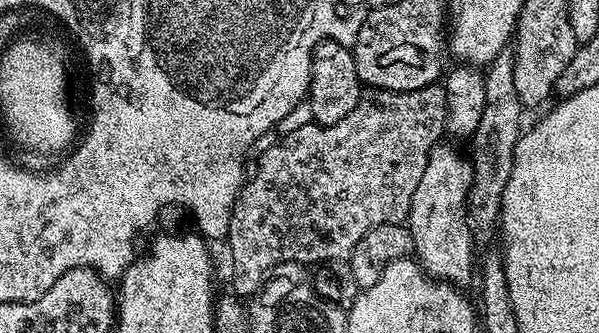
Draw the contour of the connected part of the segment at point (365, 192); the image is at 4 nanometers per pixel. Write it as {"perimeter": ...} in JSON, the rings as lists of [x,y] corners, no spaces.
{"perimeter":[[[433,84],[426,88],[417,90],[377,90],[369,89],[361,93],[358,100],[358,108],[346,116],[346,120],[338,120],[338,124],[329,126],[317,126],[315,122],[306,124],[306,128],[294,128],[294,132],[283,135],[266,152],[262,152],[256,159],[256,171],[251,171],[250,177],[245,181],[244,187],[240,189],[239,196],[236,197],[234,212],[230,216],[230,228],[226,245],[228,254],[232,257],[232,270],[236,273],[236,279],[232,286],[237,295],[255,296],[262,285],[260,274],[267,275],[275,271],[276,267],[287,262],[299,262],[301,264],[336,264],[336,261],[351,258],[358,240],[370,232],[370,228],[378,228],[382,224],[407,223],[408,213],[414,200],[414,192],[418,192],[418,180],[422,180],[422,172],[426,172],[426,164],[432,156],[432,150],[441,141],[440,137],[445,137],[448,124],[448,91],[443,85]]]}

